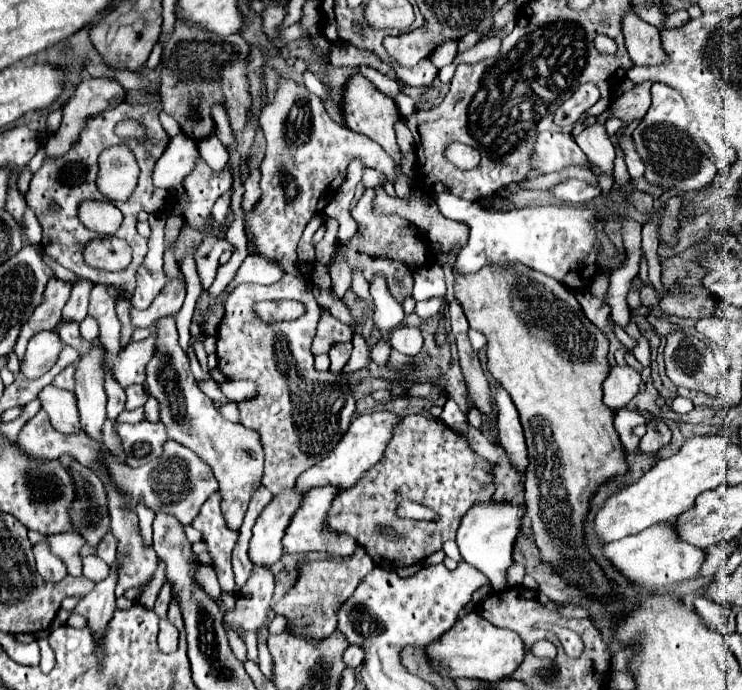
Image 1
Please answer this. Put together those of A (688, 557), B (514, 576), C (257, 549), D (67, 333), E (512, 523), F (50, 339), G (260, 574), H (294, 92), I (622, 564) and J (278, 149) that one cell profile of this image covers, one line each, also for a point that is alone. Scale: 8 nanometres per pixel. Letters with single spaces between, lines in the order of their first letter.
A I
B
C
D
E
F
G
H J

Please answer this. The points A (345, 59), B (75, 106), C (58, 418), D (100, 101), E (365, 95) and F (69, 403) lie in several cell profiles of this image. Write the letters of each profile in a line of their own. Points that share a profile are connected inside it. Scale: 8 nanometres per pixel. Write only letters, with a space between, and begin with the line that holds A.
A
B D
C F
E

